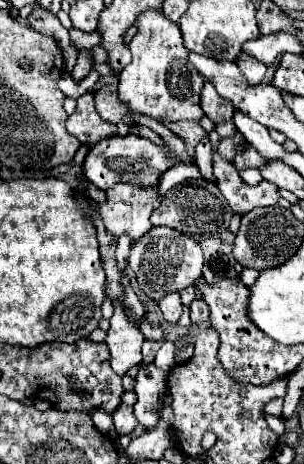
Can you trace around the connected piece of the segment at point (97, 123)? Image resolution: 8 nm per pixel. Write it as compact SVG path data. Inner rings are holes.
M85 93L77 99L77 109L67 117L67 131L87 147L93 147L101 139L117 135L117 125L101 121L93 105L93 93Z

